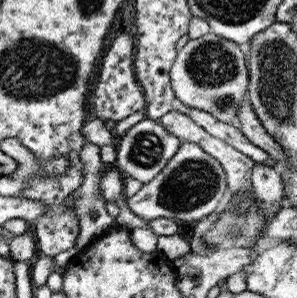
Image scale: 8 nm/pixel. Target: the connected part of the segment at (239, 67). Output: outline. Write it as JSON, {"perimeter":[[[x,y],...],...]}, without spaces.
{"perimeter":[[[209,32],[188,40],[175,54],[169,71],[174,96],[196,110],[211,114],[218,122],[237,126],[236,110],[247,92],[247,62],[244,47]]]}

